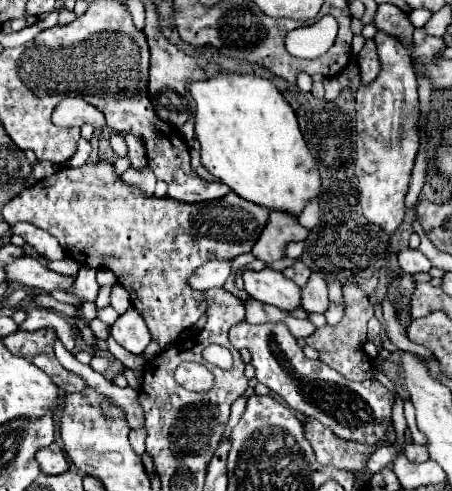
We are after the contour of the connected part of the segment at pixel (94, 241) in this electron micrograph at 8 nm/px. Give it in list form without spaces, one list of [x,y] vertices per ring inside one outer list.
[[[100,160],[96,164],[88,162],[80,168],[62,168],[50,178],[26,188],[18,198],[10,200],[2,214],[8,224],[30,222],[46,230],[60,242],[62,248],[72,248],[66,250],[66,256],[76,260],[80,266],[112,270],[118,276],[118,282],[128,290],[132,306],[144,316],[152,338],[162,350],[172,346],[180,332],[194,326],[208,310],[204,292],[188,286],[188,278],[194,270],[214,258],[236,258],[242,252],[250,252],[268,220],[268,208],[256,206],[234,192],[218,200],[196,204],[176,202],[168,196],[146,196],[138,186],[120,182],[120,174],[116,174],[110,160]]]

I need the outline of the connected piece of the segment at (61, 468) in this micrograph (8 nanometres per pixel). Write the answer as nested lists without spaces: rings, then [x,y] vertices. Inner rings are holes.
[[[52,442],[52,446],[46,446],[44,450],[38,450],[36,462],[40,464],[40,470],[44,474],[62,474],[70,468],[66,454],[62,452],[62,448],[56,442]]]

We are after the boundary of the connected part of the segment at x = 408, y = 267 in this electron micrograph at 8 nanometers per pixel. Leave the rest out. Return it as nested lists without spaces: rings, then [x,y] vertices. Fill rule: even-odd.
[[[404,246],[398,254],[398,260],[400,260],[400,268],[406,272],[406,274],[414,274],[414,272],[428,272],[432,268],[430,260],[420,252],[420,250],[414,250],[410,246]]]

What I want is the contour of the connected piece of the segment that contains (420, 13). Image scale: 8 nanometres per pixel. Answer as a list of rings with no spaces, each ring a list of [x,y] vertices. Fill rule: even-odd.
[[[418,8],[418,10],[412,10],[412,12],[408,14],[410,22],[412,22],[416,28],[422,28],[422,26],[428,22],[430,16],[432,16],[432,12],[426,10],[426,8]]]

